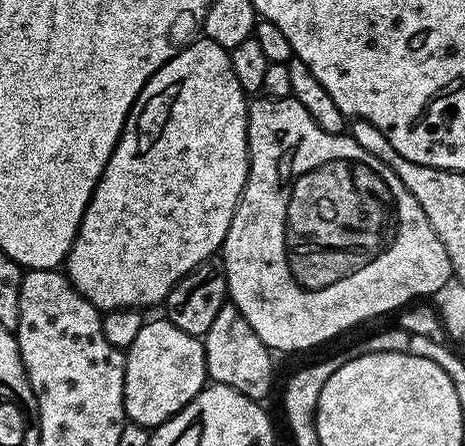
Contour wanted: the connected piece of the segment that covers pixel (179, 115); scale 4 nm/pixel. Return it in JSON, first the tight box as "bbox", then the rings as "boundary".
{"bbox":[66,36,249,309],"boundary":[[[201,36],[175,53],[156,74],[148,80],[146,87],[138,95],[134,107],[124,124],[122,135],[98,179],[92,192],[90,203],[82,215],[78,235],[68,252],[66,276],[75,289],[80,292],[96,309],[140,309],[144,305],[156,305],[167,302],[170,291],[198,263],[221,252],[230,223],[234,219],[236,204],[244,194],[244,185],[248,181],[248,106],[249,98],[238,83],[232,66],[232,54],[214,43],[209,37]]]}

